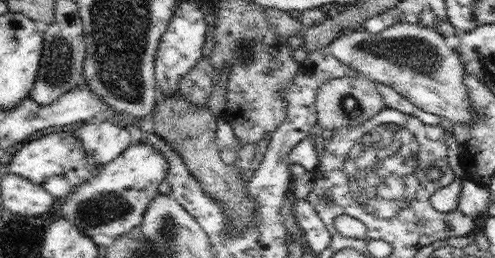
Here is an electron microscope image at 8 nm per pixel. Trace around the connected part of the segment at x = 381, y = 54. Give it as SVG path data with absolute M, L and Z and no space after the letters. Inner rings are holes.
M399 22L379 34L359 29L340 35L330 51L353 70L392 86L421 110L446 118L453 125L472 125L478 119L468 99L463 63L455 50L447 48L445 37L435 28Z

